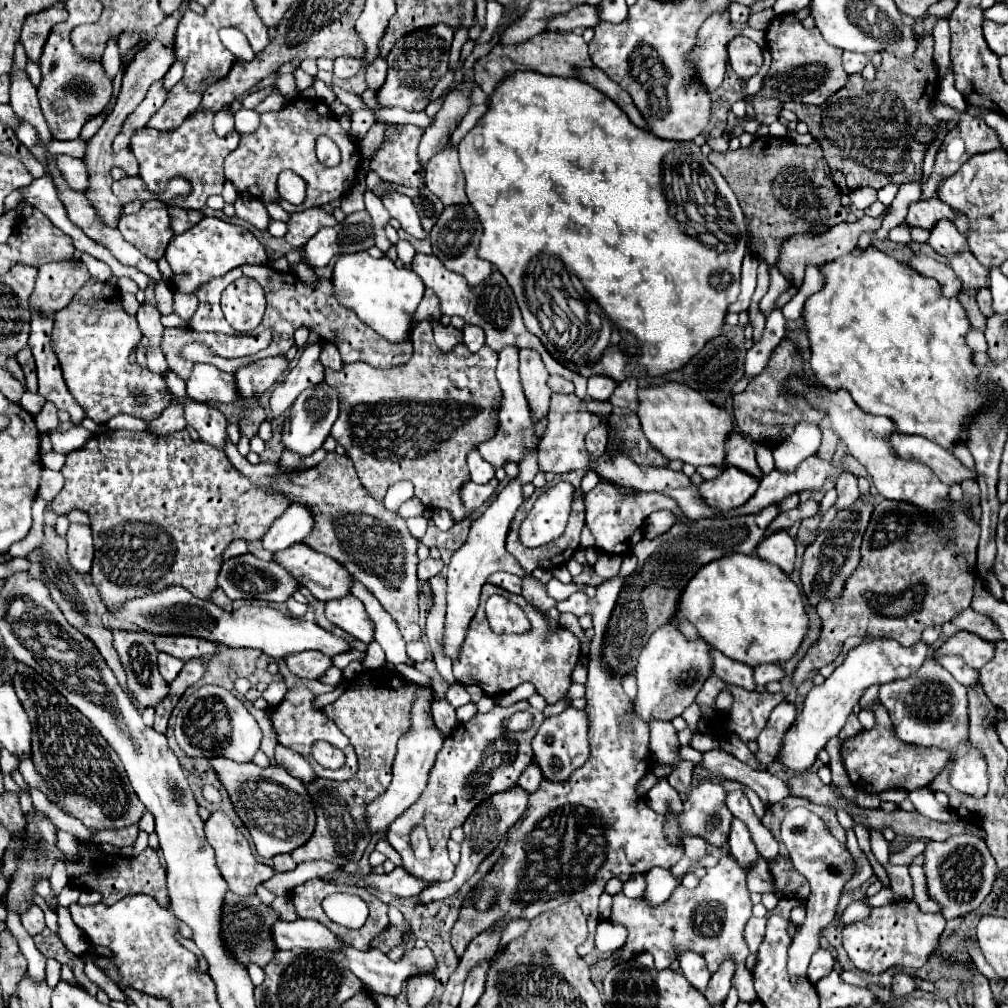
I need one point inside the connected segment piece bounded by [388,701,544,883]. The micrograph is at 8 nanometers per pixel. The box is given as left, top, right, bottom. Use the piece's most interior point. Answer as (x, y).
(471, 765)

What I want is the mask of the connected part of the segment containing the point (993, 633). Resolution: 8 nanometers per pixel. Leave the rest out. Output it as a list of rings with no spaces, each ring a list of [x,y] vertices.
[[[966,609],[962,613],[958,613],[952,623],[958,627],[958,629],[964,629],[964,631],[970,631],[974,635],[980,635],[982,639],[986,641],[998,641],[1002,639],[1000,631],[994,627],[994,623],[990,623],[990,619],[982,619],[982,615],[978,615],[976,611],[972,609]]]

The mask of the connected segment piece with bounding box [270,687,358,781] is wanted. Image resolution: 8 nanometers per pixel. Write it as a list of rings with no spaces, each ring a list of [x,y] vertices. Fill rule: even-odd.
[[[292,687],[286,697],[282,699],[282,703],[274,709],[272,713],[272,725],[276,729],[276,735],[278,735],[278,743],[284,745],[284,747],[290,747],[292,751],[300,753],[302,757],[306,757],[314,769],[314,773],[318,777],[326,777],[326,779],[334,779],[334,781],[342,781],[342,779],[350,779],[354,775],[354,771],[358,769],[356,765],[356,753],[354,753],[354,747],[350,745],[348,737],[336,727],[336,723],[332,719],[328,719],[320,709],[314,709],[312,707],[312,701],[314,701],[314,695],[306,689],[306,687]],[[314,741],[328,741],[332,743],[334,747],[342,749],[344,755],[346,755],[346,763],[342,769],[324,769],[322,765],[318,765],[314,759],[312,759],[312,753],[310,753],[310,747]]]

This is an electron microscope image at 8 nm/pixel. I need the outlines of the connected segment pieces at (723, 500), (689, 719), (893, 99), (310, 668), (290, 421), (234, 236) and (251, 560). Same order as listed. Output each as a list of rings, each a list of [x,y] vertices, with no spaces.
[[[730,465],[718,479],[704,481],[698,489],[710,507],[724,511],[746,503],[746,499],[758,489],[758,483],[760,481],[754,475]]]
[[[692,703],[692,705],[682,713],[682,717],[684,717],[684,719],[686,719],[686,723],[688,723],[688,727],[690,727],[690,729],[694,729],[694,731],[696,731],[698,715],[700,715],[700,707],[698,707],[696,703]]]
[[[928,35],[918,37],[916,51],[908,57],[898,59],[894,53],[882,51],[882,65],[876,69],[874,81],[866,81],[860,73],[854,73],[848,77],[846,87],[830,95],[830,99],[826,99],[822,105],[782,103],[780,107],[794,111],[798,119],[808,125],[810,133],[820,143],[824,159],[828,161],[830,169],[840,169],[846,175],[846,183],[850,189],[858,189],[862,185],[880,189],[888,183],[902,185],[910,181],[920,181],[926,147],[918,147],[918,143],[914,143],[914,127],[918,127],[918,123],[930,123],[936,129],[938,123],[938,119],[934,119],[928,113],[928,107],[936,99],[934,95],[938,91],[938,79],[934,79],[932,51],[934,51],[934,41],[930,41]]]
[[[300,651],[284,657],[284,665],[290,673],[306,679],[318,679],[324,671],[332,665],[330,657],[322,655],[320,651]]]
[[[320,383],[318,387],[302,391],[298,395],[298,399],[294,401],[290,415],[282,427],[284,449],[292,451],[300,457],[308,457],[310,453],[314,453],[316,449],[322,447],[324,439],[330,435],[330,429],[332,429],[336,417],[338,417],[338,395],[326,383]]]
[[[206,217],[198,225],[190,227],[190,231],[172,237],[166,261],[172,267],[172,291],[174,293],[196,293],[202,285],[206,285],[210,279],[224,275],[226,271],[250,263],[250,265],[262,265],[266,263],[266,251],[262,243],[254,237],[252,231],[248,231],[242,225],[234,225],[216,217]]]
[[[252,553],[226,559],[218,573],[218,587],[224,589],[224,593],[230,599],[264,599],[264,601],[282,603],[292,597],[292,593],[296,591],[296,585],[298,581],[288,571],[278,567],[274,561],[262,561]]]

